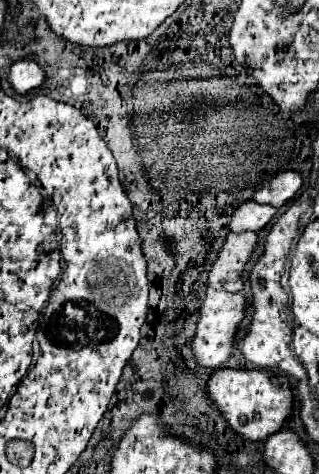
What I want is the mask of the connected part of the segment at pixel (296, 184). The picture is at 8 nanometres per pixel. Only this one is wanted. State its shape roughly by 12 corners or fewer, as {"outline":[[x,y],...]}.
{"outline":[[281,172],[253,200],[281,208],[301,190],[299,172]]}

